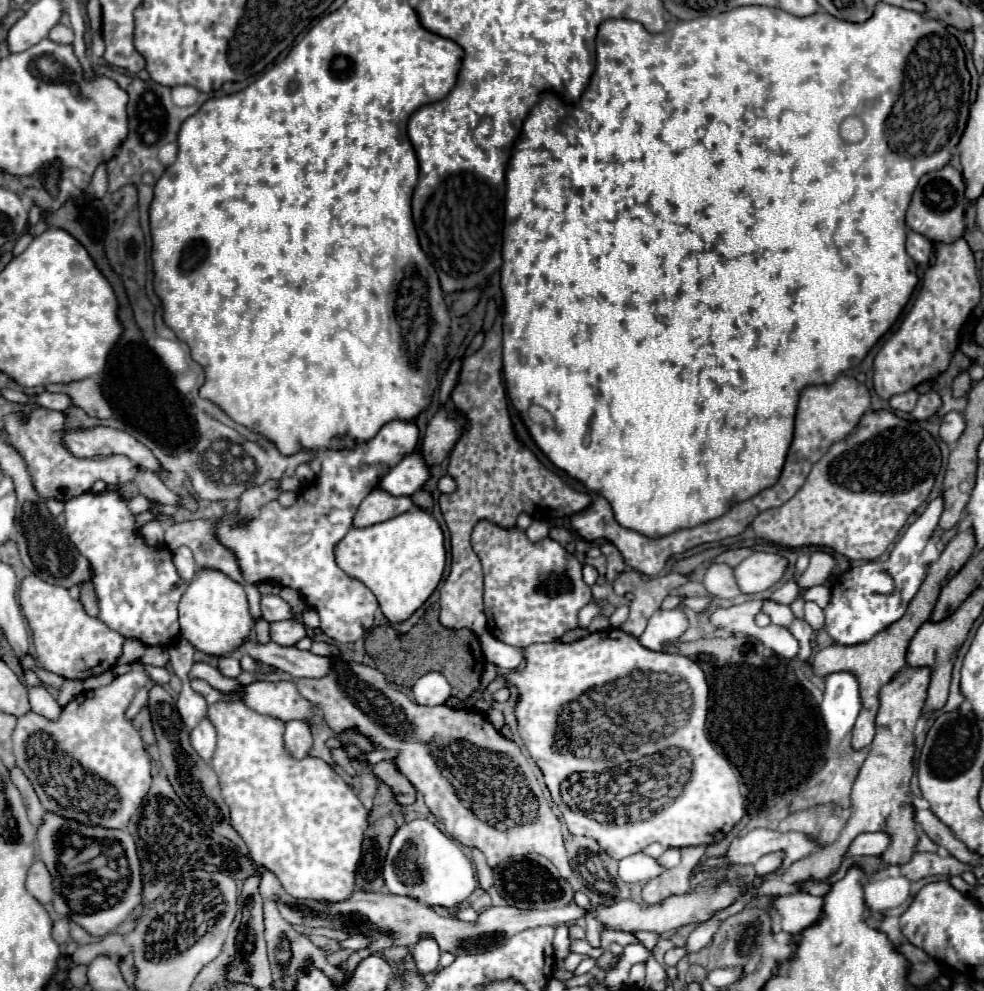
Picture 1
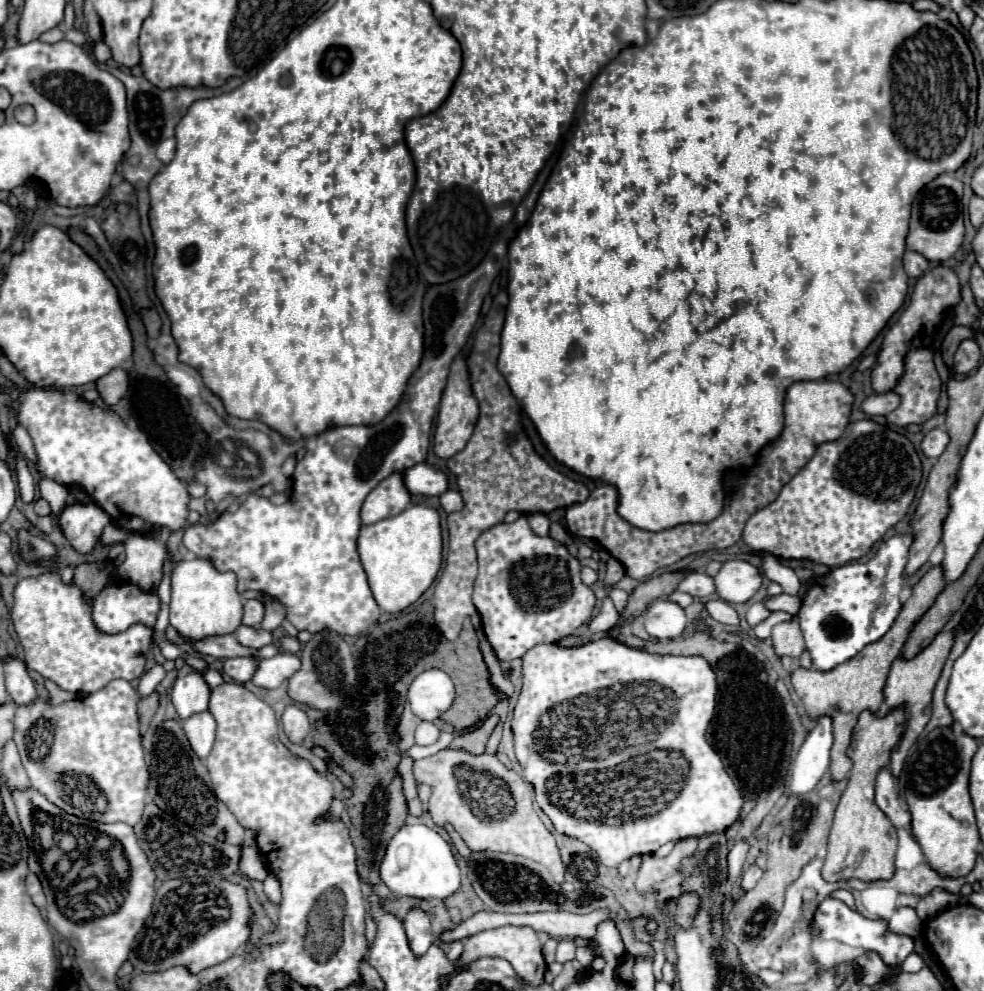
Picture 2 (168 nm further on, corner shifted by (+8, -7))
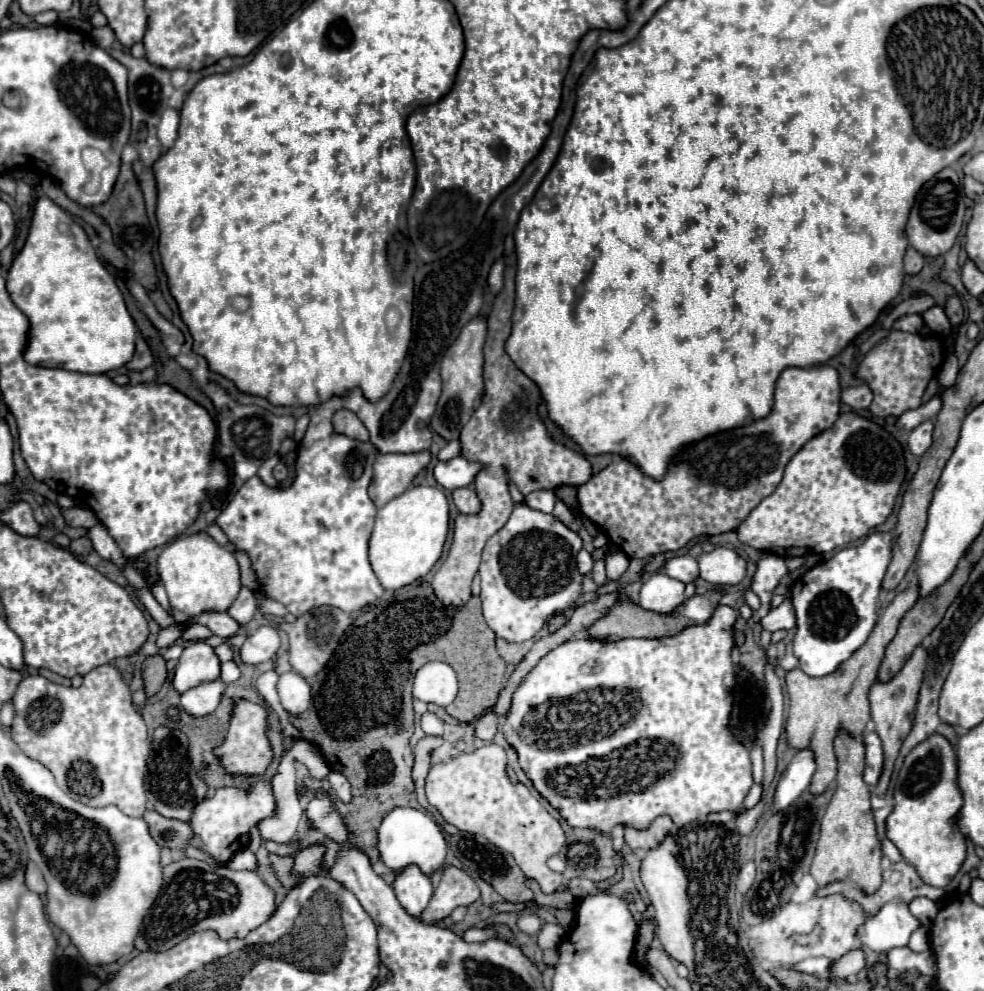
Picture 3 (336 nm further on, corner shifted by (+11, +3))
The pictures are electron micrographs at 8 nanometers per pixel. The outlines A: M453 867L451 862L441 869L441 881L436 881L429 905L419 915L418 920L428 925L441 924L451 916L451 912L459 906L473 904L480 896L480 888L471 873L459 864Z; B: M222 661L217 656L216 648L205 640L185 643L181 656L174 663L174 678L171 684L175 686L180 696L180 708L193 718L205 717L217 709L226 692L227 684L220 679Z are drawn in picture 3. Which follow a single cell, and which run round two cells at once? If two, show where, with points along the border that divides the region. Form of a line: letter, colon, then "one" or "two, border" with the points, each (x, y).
A: one
B: two, border (219, 678), (214, 677), (211, 680), (202, 680), (181, 694)

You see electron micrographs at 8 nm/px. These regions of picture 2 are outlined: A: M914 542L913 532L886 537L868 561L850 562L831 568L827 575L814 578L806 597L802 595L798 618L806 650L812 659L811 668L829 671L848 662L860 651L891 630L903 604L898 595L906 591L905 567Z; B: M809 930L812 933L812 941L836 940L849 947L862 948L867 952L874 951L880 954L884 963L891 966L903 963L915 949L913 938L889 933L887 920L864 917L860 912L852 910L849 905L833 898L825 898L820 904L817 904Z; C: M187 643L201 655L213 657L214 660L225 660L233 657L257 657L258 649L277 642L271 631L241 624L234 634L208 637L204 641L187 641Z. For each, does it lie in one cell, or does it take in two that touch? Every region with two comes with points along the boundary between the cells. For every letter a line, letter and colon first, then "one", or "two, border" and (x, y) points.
A: one
B: one
C: two, border (232, 634), (240, 643), (257, 649)

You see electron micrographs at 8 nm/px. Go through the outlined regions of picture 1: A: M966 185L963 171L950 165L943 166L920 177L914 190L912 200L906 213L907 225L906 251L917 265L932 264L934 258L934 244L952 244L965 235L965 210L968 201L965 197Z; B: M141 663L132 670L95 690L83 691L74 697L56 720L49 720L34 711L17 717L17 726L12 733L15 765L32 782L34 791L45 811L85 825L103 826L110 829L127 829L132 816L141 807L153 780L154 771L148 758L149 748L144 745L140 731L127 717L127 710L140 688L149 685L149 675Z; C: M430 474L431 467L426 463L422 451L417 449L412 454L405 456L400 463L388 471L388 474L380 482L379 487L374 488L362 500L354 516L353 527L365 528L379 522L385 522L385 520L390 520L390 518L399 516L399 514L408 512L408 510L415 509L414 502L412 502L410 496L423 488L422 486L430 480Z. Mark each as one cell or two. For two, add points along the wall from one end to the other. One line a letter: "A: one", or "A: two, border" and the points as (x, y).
A: two, border (909, 231), (921, 233), (933, 244)
B: one
C: two, border (378, 487), (393, 495), (409, 496)

